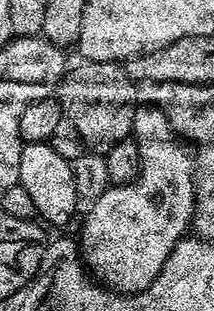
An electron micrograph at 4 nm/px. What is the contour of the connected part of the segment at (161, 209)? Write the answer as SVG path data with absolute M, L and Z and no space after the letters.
M138 104L133 120L133 133L141 149L140 177L136 177L130 185L111 187L106 193L99 195L99 199L88 206L89 214L85 217L85 226L81 229L81 237L79 236L79 252L84 268L98 282L126 295L143 292L159 275L159 271L163 271L163 265L173 256L175 243L179 243L190 232L193 219L194 154L174 133L164 111L158 109L156 104L148 104Z

